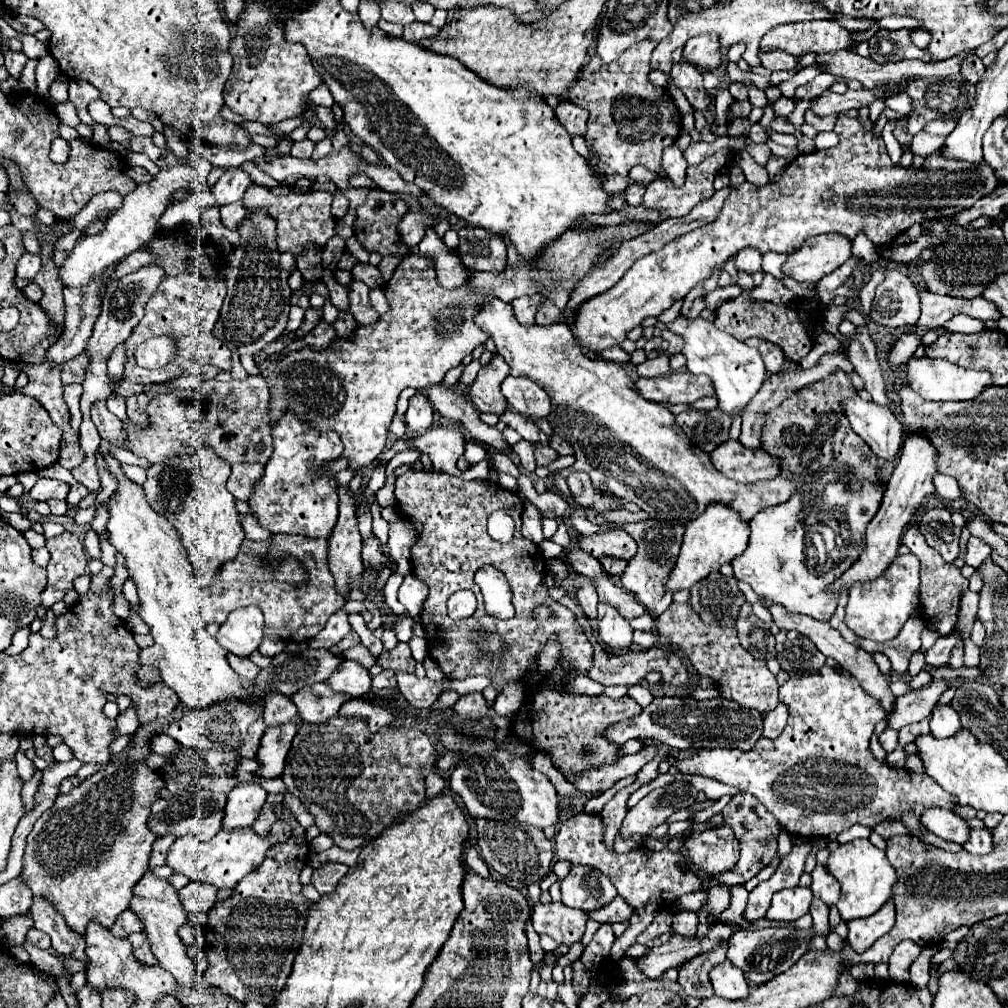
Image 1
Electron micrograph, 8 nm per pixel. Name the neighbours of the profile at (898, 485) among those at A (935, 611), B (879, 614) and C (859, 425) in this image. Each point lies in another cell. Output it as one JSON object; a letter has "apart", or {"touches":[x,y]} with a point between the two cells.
{"A":{"touches":[903,533]},"B":{"touches":[874,578]},"C":{"touches":[901,447]}}

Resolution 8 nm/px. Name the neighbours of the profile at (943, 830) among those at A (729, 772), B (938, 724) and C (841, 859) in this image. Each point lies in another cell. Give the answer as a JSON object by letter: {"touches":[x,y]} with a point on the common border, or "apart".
{"A":{"touches":[944,809]},"B":"apart","C":"apart"}

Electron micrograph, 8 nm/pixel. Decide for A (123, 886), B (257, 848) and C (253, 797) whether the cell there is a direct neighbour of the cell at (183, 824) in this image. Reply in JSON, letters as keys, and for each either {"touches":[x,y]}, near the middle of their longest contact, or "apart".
{"A":{"touches":[147,819]},"B":{"touches":[198,838]},"C":{"touches":[223,811]}}

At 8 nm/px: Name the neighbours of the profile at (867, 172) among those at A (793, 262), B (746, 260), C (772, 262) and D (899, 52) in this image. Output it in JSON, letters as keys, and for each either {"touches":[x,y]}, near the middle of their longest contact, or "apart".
{"A":{"touches":[819,235]},"B":{"touches":[752,247]},"C":{"touches":[775,251]},"D":"apart"}

